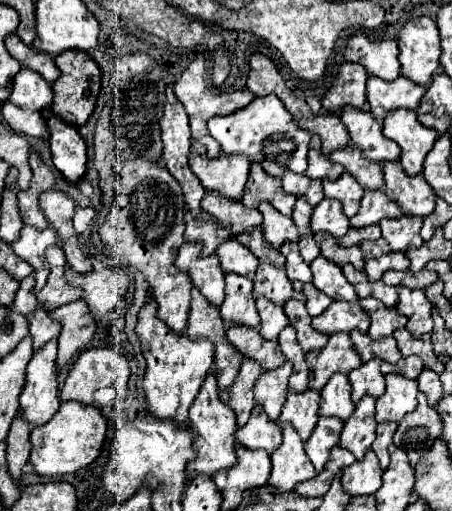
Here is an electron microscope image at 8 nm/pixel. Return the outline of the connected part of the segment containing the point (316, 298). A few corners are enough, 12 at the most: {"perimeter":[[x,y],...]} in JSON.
{"perimeter":[[304,284],[306,310],[312,318],[326,312],[332,300],[314,284]]}

